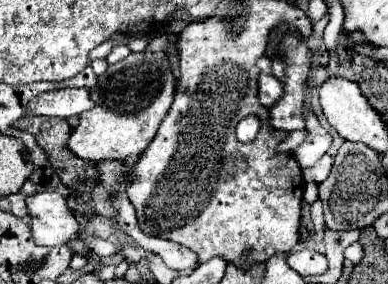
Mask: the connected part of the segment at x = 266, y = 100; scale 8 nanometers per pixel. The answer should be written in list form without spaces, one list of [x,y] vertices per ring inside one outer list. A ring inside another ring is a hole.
[[[258,75],[258,101],[264,107],[270,107],[270,103],[274,103],[274,99],[278,99],[278,95],[282,93],[282,83],[278,83],[278,79],[274,75]]]

